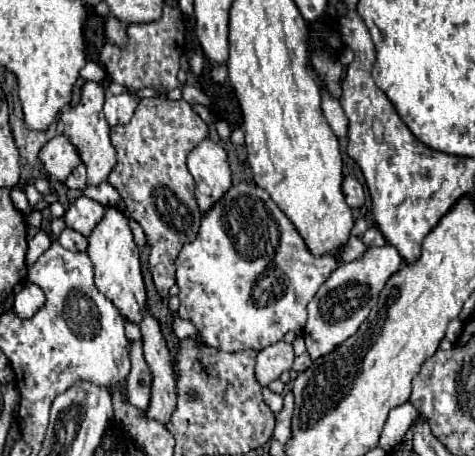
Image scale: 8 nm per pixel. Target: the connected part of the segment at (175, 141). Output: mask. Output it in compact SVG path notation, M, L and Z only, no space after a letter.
M154 97L142 99L132 121L112 127L110 137L116 147L118 163L108 175L108 183L120 193L130 217L144 229L150 245L154 285L162 297L168 297L168 289L176 283L176 255L184 243L196 237L202 219L186 157L208 137L208 127L184 99L168 101L166 97Z

